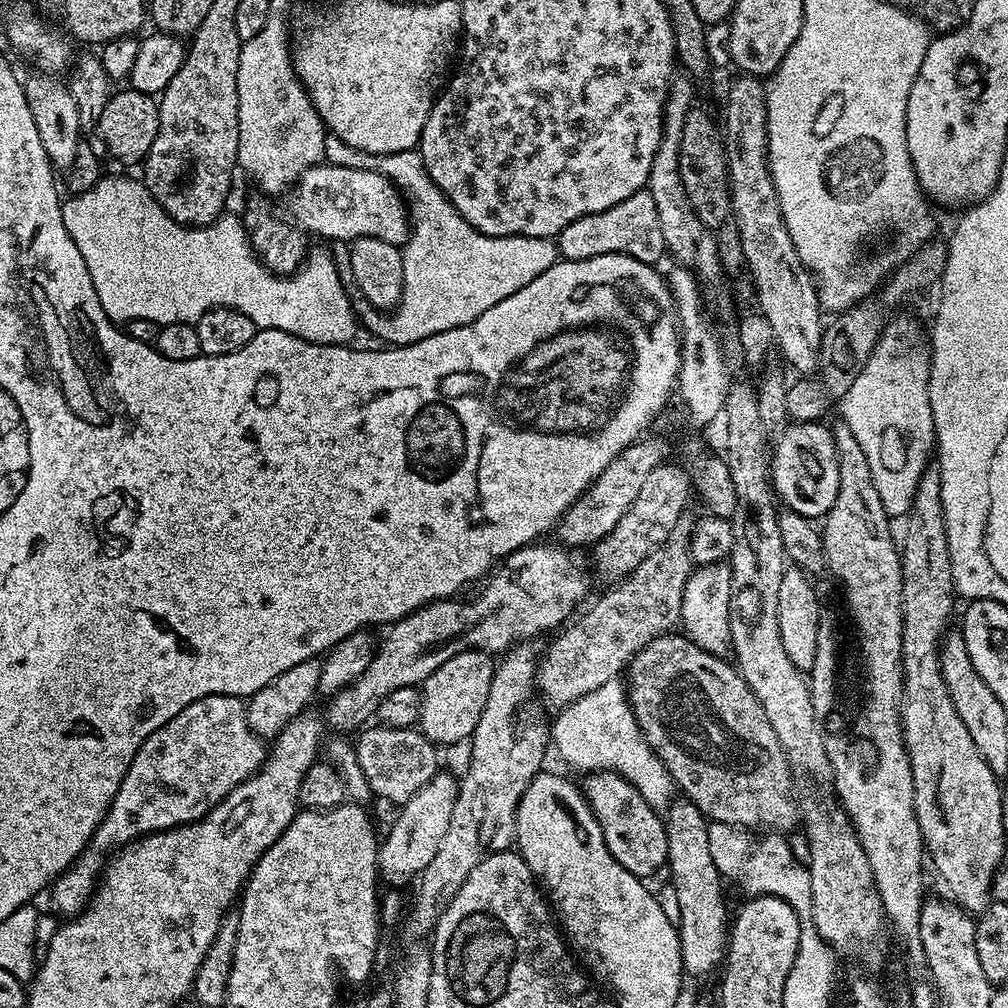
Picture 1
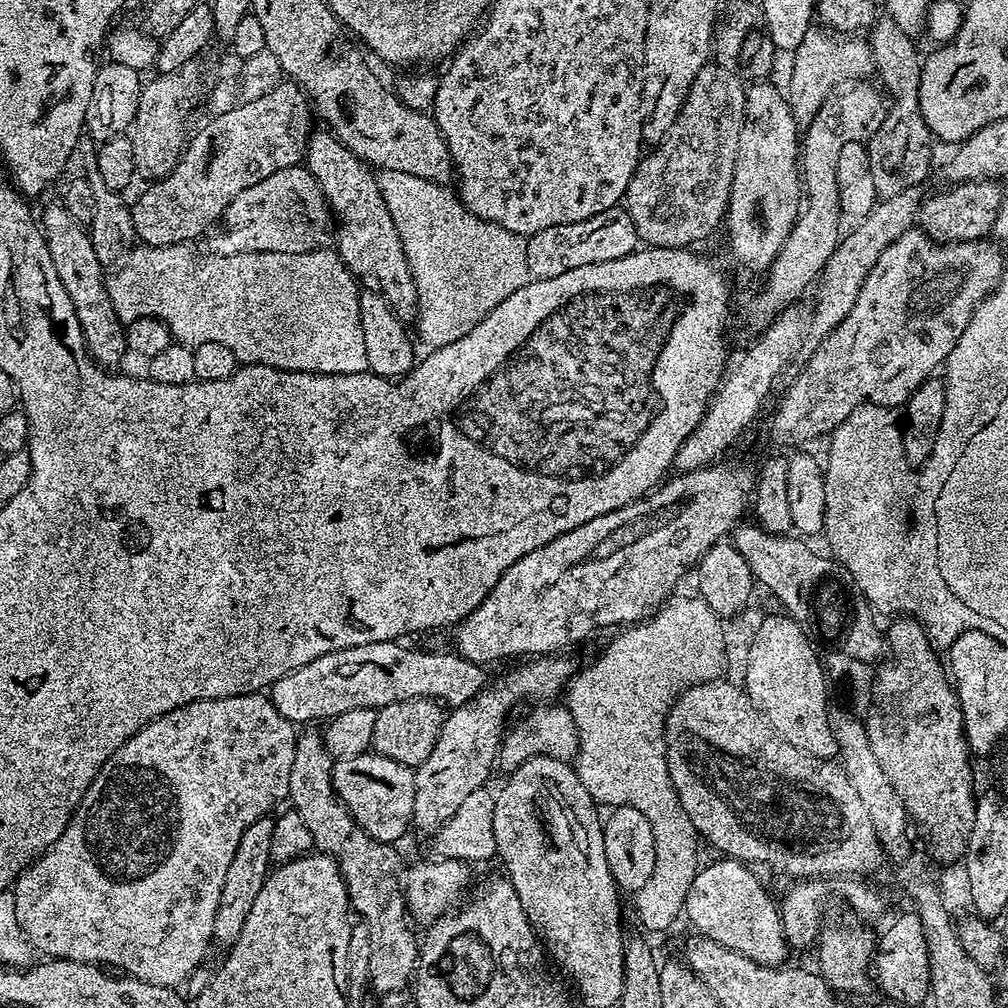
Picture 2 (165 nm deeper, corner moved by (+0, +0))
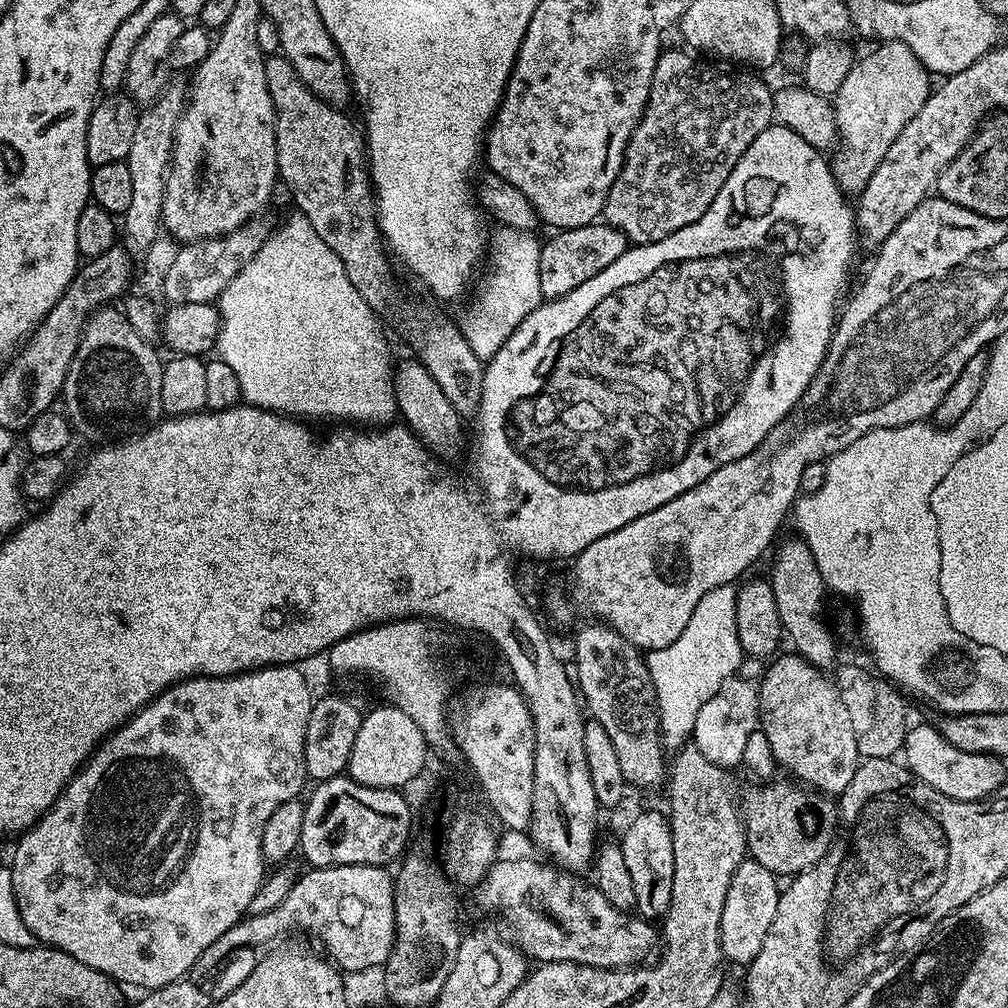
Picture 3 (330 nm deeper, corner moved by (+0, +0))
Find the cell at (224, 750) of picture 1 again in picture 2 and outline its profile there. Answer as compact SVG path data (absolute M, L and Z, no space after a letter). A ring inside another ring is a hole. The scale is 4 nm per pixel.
M258 692L234 698L195 700L178 710L170 710L170 714L151 720L104 763L81 798L80 807L73 812L72 821L58 842L54 842L40 859L30 865L11 889L18 913L18 926L22 926L33 949L37 953L44 952L40 954L54 960L73 960L97 966L113 964L114 967L121 968L116 970L134 980L145 980L167 988L180 986L203 962L204 955L208 952L208 943L213 943L214 920L218 914L222 888L226 886L226 872L230 870L230 862L234 862L234 854L238 850L238 842L242 842L242 834L246 834L246 826L269 815L273 811L271 808L288 796L297 739L297 725L284 718L267 695Z

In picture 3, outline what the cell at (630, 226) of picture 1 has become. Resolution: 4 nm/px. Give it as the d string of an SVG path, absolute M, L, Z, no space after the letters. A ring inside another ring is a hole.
M607 222L566 228L552 234L548 241L545 239L540 245L538 282L542 282L544 300L557 300L570 294L570 290L578 290L578 286L582 286L582 282L590 282L594 274L602 274L610 262L618 262L629 247L628 239Z

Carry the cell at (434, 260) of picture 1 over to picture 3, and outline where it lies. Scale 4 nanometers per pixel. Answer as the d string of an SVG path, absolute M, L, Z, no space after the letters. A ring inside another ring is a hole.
M503 226L491 233L486 264L492 267L492 273L484 289L469 302L464 317L458 320L460 333L466 342L470 342L470 350L474 350L480 360L487 362L495 358L510 334L514 334L514 330L518 330L522 321L544 300L542 282L538 282L541 241L534 237L532 232L519 232Z

